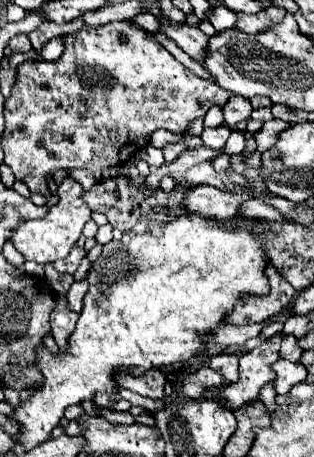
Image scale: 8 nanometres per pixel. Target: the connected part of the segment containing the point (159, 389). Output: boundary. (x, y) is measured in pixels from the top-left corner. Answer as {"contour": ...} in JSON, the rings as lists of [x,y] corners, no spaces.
{"contour":[[[149,370],[149,374],[139,376],[139,378],[133,378],[131,374],[121,372],[115,380],[119,386],[123,386],[131,392],[137,392],[141,396],[147,396],[151,400],[163,400],[163,396],[165,396],[165,392],[163,392],[165,380],[159,370]]]}

